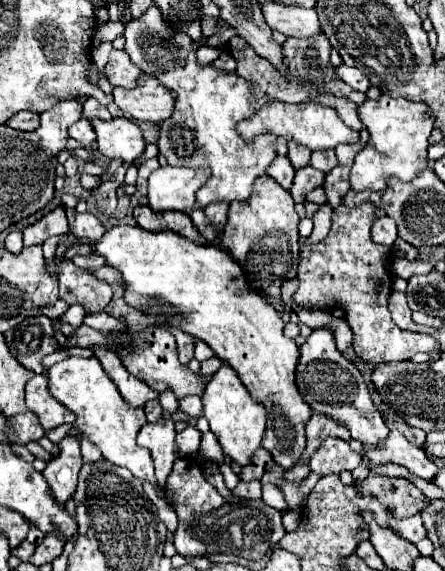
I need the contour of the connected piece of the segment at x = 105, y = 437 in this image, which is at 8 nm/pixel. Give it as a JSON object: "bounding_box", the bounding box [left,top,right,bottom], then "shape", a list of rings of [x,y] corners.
{"bounding_box":[48,358,170,504],"shape":[[[64,358],[62,362],[48,368],[48,380],[50,380],[50,394],[62,402],[68,410],[76,414],[74,430],[88,436],[100,450],[102,456],[116,464],[128,468],[136,478],[150,482],[156,488],[156,494],[170,504],[168,488],[160,488],[154,478],[154,464],[152,456],[146,448],[136,444],[136,436],[146,422],[144,408],[132,408],[118,392],[116,384],[108,378],[108,374],[102,370],[98,358]]]}

